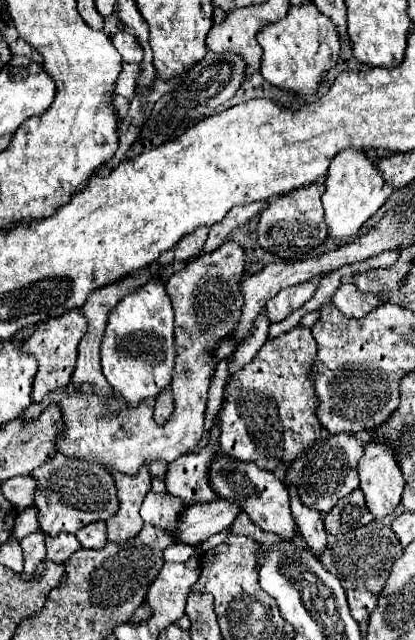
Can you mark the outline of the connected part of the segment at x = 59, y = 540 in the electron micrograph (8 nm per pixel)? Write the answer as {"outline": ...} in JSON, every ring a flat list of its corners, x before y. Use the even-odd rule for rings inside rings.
{"outline":[[59,533,57,537,45,535,45,545,47,545,47,559,55,563,65,563,81,547,77,537,69,533]]}

